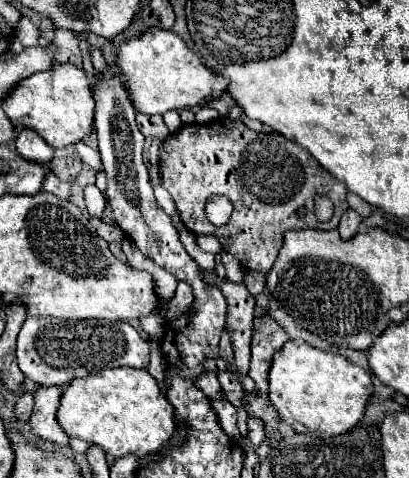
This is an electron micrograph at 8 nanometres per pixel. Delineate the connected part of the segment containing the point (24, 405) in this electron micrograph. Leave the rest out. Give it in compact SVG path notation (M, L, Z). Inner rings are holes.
M24 392L24 394L20 394L18 396L18 402L16 402L16 418L18 420L28 420L30 418L30 412L32 412L32 408L34 408L34 396L32 396L32 392Z

